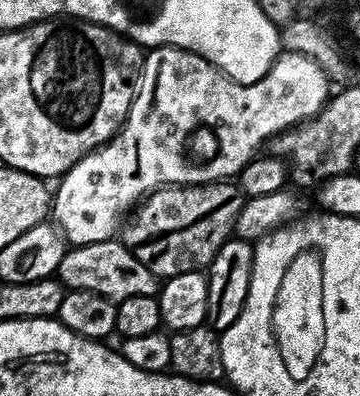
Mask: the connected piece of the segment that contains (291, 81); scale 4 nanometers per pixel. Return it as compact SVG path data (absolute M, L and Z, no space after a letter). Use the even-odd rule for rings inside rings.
M154 47L144 56L137 96L117 134L85 156L83 165L75 166L60 176L58 187L51 195L52 222L64 235L66 244L75 247L95 245L95 241L114 238L123 216L132 212L150 191L159 187L232 180L273 136L323 110L331 98L329 86L331 80L324 69L311 57L294 51L278 55L269 72L259 81L237 83L194 51L185 51L182 47ZM201 127L209 127L215 133L218 149L215 157L194 161L187 154L187 144L190 135Z

